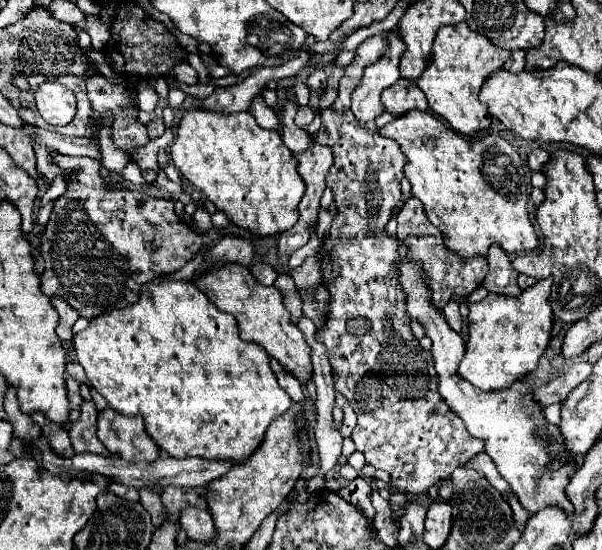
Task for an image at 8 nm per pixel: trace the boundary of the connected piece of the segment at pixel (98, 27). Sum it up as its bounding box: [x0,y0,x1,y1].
[84,16,110,50]

